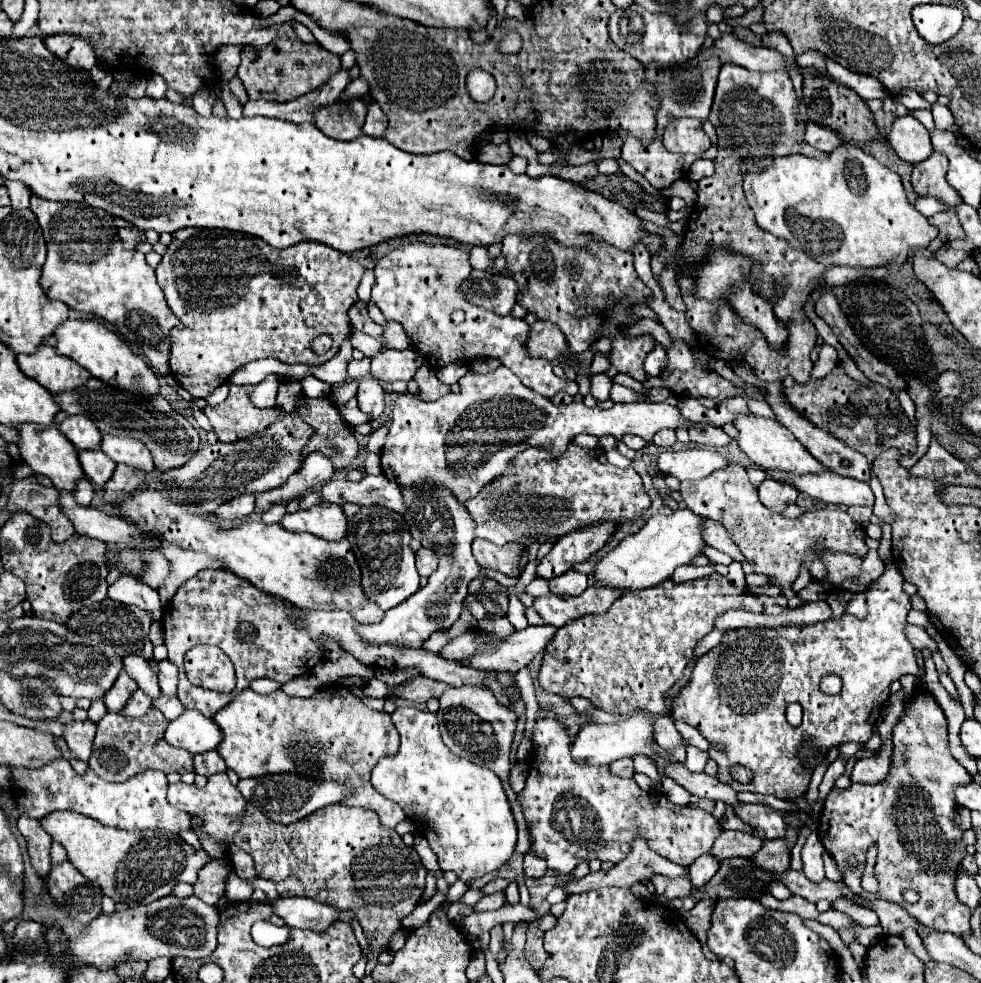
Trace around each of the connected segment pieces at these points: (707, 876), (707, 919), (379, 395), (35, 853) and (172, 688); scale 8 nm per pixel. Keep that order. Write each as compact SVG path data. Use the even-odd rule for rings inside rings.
M699 856L691 866L689 866L689 876L691 876L691 884L693 890L701 890L717 872L719 868L719 860L715 860L713 856Z
M703 898L703 900L699 900L699 902L695 904L693 910L685 912L683 918L685 918L685 924L689 926L689 930L701 940L705 958L715 961L719 960L719 958L712 952L709 952L709 948L707 948L707 930L709 930L709 926L711 926L713 906L715 906L715 902L713 902L711 898Z
M371 376L361 378L359 390L357 390L357 402L359 402L359 408L369 416L369 420L379 418L385 410L385 392L379 380Z
M25 816L19 818L17 828L23 834L23 838L27 840L27 852L29 852L33 870L37 872L39 878L45 878L51 870L51 858L49 858L51 836L41 828L41 824L37 820L31 820Z
M169 660L159 662L159 688L163 696L177 696L177 684L179 684L179 672L175 664Z

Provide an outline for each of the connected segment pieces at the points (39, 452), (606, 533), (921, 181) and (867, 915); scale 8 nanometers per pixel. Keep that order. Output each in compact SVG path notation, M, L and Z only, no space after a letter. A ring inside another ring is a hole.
M21 424L19 426L19 452L23 462L35 472L47 476L57 490L73 490L75 482L85 478L79 468L79 460L75 456L75 446L55 428L55 426L39 426L39 424Z
M599 522L561 536L537 566L537 576L551 580L555 576L565 574L575 564L587 562L595 552L603 548L603 544L607 544L615 530L615 522Z
M935 150L927 160L915 164L911 184L919 196L935 196L953 208L955 204L961 202L961 198L955 192L955 188L947 184L945 174L947 174L947 156Z
M839 900L837 904L833 904L833 908L839 910L839 912L845 912L847 916L851 916L855 922L859 922L863 926L877 926L879 924L877 916L871 910L861 908L861 906L855 906L855 904L847 902L847 900Z

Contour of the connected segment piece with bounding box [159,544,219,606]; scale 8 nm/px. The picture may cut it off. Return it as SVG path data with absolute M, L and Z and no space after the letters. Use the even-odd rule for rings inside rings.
M161 544L161 546L165 550L167 560L171 560L171 580L167 580L167 588L159 590L159 598L161 598L163 606L173 598L175 590L183 582L193 578L199 570L219 568L219 564L215 564L215 560L211 560L209 556L203 556L199 552L183 552L181 548L175 548L171 544Z

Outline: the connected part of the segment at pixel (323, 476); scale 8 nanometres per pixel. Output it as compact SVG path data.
M311 452L305 458L303 468L295 476L291 476L291 480L283 484L283 488L275 488L271 492L263 492L257 496L255 510L267 510L269 504L287 504L289 500L299 498L303 490L315 490L321 484L329 482L333 472L335 468L329 456L325 456L323 452Z

